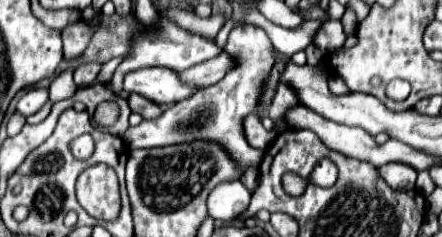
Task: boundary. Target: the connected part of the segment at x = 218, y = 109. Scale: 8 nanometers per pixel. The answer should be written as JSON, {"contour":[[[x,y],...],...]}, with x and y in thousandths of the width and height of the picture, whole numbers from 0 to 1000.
{"contour":[[[538,110],[520,135],[516,177],[507,194],[507,219],[516,219],[520,245],[529,245],[529,287],[484,363],[448,380],[439,405],[425,405],[407,430],[394,430],[385,456],[376,456],[357,498],[348,506],[321,506],[321,523],[299,532],[285,549],[281,591],[294,633],[303,624],[362,624],[362,616],[389,616],[389,608],[421,608],[439,591],[484,591],[520,641],[520,667],[529,667],[543,709],[584,700],[593,684],[597,641],[579,633],[552,591],[552,540],[548,506],[584,456],[584,371],[602,354],[602,321],[611,321],[611,287],[629,262],[624,211],[602,152],[593,118],[570,110]]]}

